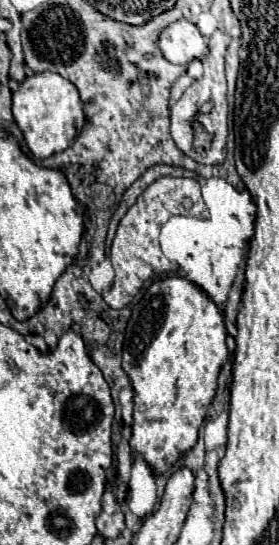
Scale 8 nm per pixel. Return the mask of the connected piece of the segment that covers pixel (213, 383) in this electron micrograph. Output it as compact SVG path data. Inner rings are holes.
M179 276L153 282L143 298L133 306L123 342L123 370L131 378L131 386L135 390L131 452L135 456L143 456L143 460L155 468L155 474L169 470L197 444L199 426L203 424L217 390L219 370L229 356L225 336L227 330L223 318L207 294Z

